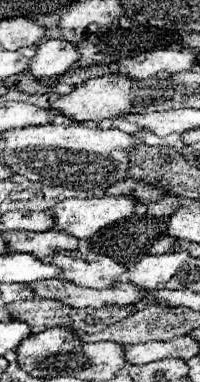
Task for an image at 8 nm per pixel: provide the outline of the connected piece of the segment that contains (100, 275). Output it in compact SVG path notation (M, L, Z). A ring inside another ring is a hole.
M57 252L53 256L43 258L43 262L55 264L57 268L61 268L61 274L59 274L61 280L73 282L81 288L93 288L93 290L113 286L115 276L119 276L119 272L125 272L125 266L117 264L109 256L99 256L97 262L85 262L81 258L73 258L67 252Z

